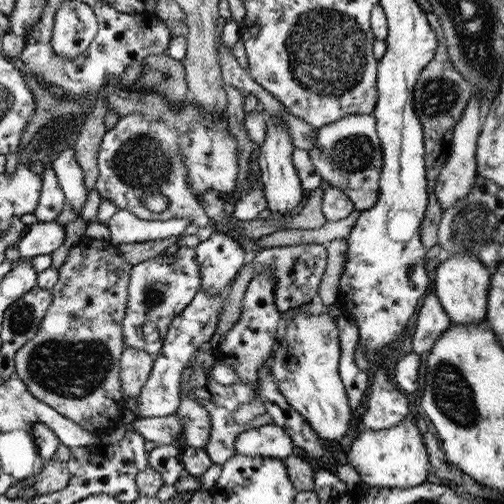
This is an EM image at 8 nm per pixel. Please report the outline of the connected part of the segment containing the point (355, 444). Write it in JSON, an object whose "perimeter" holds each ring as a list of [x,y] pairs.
{"perimeter":[[[411,416],[390,429],[364,430],[352,441],[347,461],[359,471],[363,486],[392,490],[424,484],[430,481],[430,463],[429,454],[422,441],[423,432],[424,430],[420,432]]]}

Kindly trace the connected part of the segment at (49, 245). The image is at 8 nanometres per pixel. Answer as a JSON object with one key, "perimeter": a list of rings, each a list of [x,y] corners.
{"perimeter":[[[56,220],[40,222],[31,225],[22,240],[18,242],[17,249],[23,258],[34,258],[43,254],[52,254],[66,238],[64,226]]]}

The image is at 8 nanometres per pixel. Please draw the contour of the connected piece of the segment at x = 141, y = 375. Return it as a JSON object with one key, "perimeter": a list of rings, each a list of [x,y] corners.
{"perimeter":[[[128,347],[121,357],[122,394],[126,398],[136,398],[147,384],[150,372],[153,370],[153,357],[144,350]]]}

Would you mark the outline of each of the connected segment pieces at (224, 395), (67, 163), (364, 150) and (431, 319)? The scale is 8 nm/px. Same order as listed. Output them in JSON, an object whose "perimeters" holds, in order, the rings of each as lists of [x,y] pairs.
{"perimeters":[[[[190,366],[185,370],[184,377],[181,380],[181,389],[186,389],[190,395],[194,395],[196,401],[200,401],[200,405],[204,406],[210,415],[212,428],[205,450],[208,451],[209,457],[213,459],[213,462],[222,466],[237,453],[236,440],[242,433],[259,428],[260,426],[272,424],[273,416],[264,413],[261,414],[262,416],[256,416],[256,419],[246,422],[246,424],[238,424],[238,422],[234,420],[234,414],[240,406],[250,403],[250,400],[254,400],[254,390],[252,390],[248,384],[242,384],[242,382],[222,386],[222,384],[218,384],[214,378],[206,378],[206,376],[208,376],[208,374],[206,374],[200,366],[196,366],[196,368]]],[[[74,145],[62,151],[52,163],[57,178],[60,180],[61,189],[65,191],[65,202],[73,206],[79,214],[86,200],[87,192],[84,186],[84,173],[76,162]]],[[[373,113],[349,114],[329,125],[315,128],[315,133],[316,146],[309,154],[316,162],[316,172],[330,187],[342,189],[356,210],[372,209],[378,200],[380,171],[384,165],[376,117]]],[[[434,290],[422,299],[423,304],[420,305],[416,318],[416,330],[412,336],[413,352],[418,356],[428,352],[436,339],[452,325],[450,316],[446,314]]]]}

